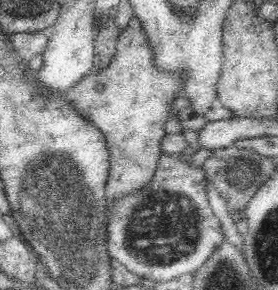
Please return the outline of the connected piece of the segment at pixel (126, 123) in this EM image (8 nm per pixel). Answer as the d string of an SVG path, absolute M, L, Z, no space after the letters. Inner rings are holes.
M133 18L125 32L120 32L115 54L107 68L82 78L64 94L75 113L93 123L105 137L105 148L109 151L109 176L105 188L107 224L111 206L117 199L134 195L154 179L162 153L160 144L166 135L165 123L171 118L169 104L176 98L183 80L183 73L163 73L155 67L141 23Z

